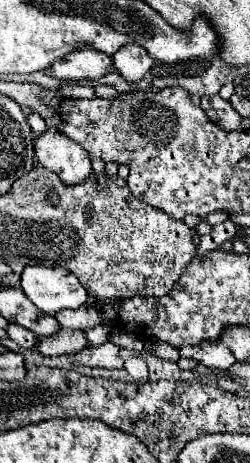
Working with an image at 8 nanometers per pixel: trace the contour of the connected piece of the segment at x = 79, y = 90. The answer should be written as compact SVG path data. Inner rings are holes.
M61 86L59 94L67 94L67 98L95 98L93 86Z

